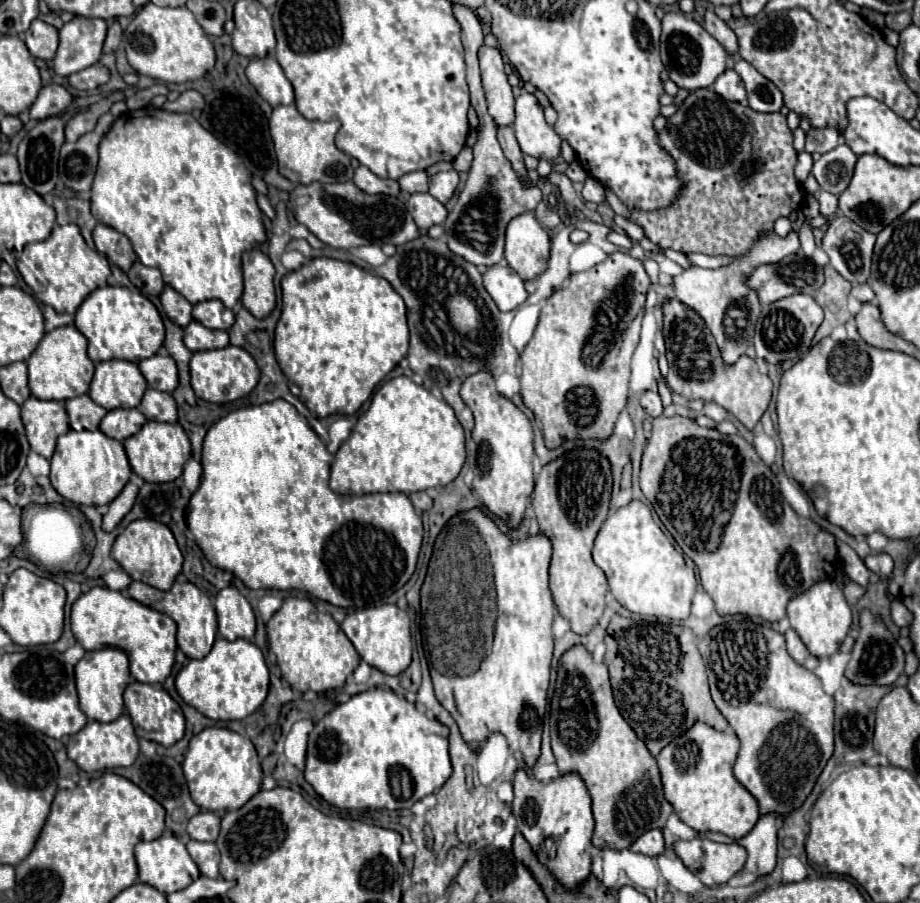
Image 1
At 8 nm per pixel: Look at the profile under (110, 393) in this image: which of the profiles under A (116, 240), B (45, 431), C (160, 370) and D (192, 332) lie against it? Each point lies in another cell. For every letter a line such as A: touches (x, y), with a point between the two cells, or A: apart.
A: apart
B: apart
C: touches (142, 374)
D: apart

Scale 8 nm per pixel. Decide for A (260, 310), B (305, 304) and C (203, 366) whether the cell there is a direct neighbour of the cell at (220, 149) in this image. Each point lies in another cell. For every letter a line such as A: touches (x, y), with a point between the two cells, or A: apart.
A: touches (241, 269)
B: apart
C: apart

